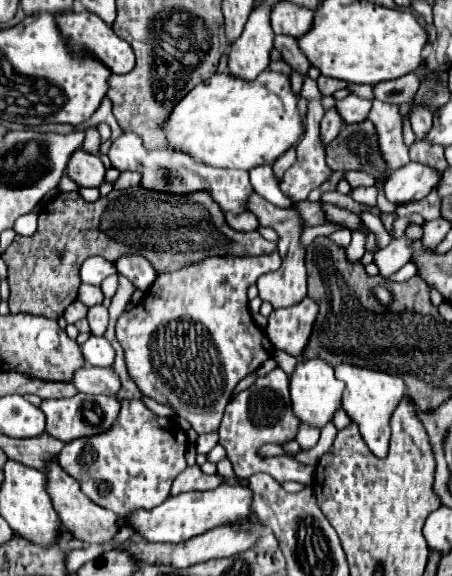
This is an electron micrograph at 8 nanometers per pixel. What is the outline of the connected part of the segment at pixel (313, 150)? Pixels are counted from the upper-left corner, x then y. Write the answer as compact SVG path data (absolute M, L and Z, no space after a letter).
M306 79L306 81L304 81L304 87L302 87L302 91L300 91L300 95L310 101L310 105L308 105L308 117L306 117L306 135L304 135L304 139L298 143L298 149L296 149L298 159L296 159L296 163L284 173L284 177L282 177L282 181L280 181L280 191L282 191L286 197L290 197L292 203L302 203L302 201L306 201L308 195L310 195L310 191L316 189L316 187L320 187L320 185L322 185L324 181L328 181L328 179L332 177L332 173L334 173L334 171L326 165L326 159L324 159L324 143L322 143L322 137L320 137L320 119L322 119L322 115L324 115L324 109L322 109L322 105L320 105L320 97L322 97L322 95L320 95L320 91L318 91L318 87L316 87L316 81Z

